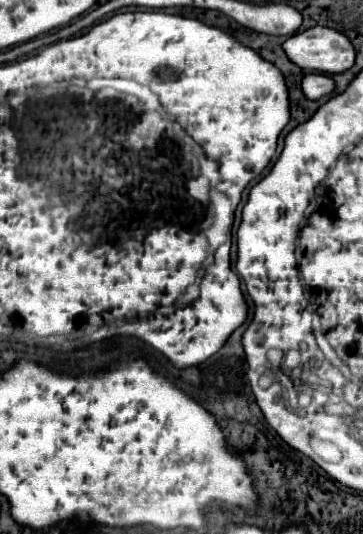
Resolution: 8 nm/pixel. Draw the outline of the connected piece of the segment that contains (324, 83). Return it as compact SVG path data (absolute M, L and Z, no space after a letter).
M310 73L302 79L302 91L308 99L322 99L322 97L330 95L334 91L334 87L336 87L336 83L328 75Z

